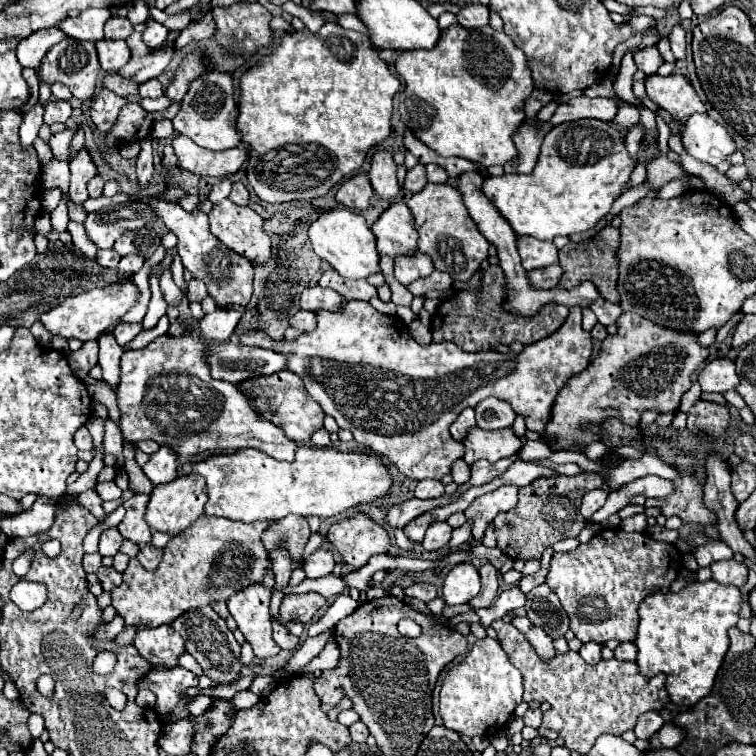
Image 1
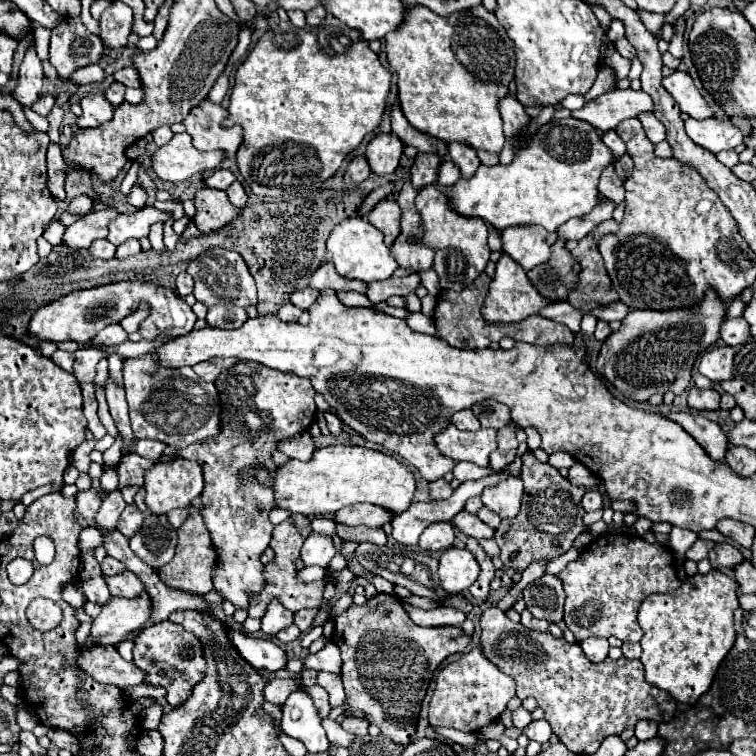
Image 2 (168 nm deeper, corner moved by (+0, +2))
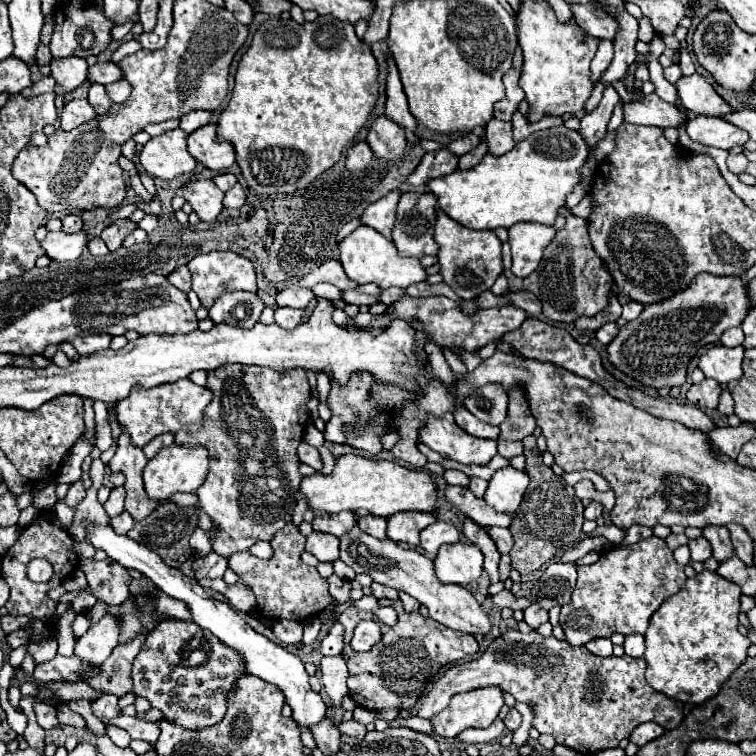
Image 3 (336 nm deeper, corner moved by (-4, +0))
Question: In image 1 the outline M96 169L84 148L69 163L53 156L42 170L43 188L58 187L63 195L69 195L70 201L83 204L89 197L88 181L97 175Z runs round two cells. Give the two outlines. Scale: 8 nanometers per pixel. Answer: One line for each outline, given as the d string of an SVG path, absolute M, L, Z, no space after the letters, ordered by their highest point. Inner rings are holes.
M86 149L81 151L69 162L69 189L67 195L73 203L83 204L89 197L87 184L97 175L97 167L94 165L90 154Z
M53 156L47 167L43 167L42 183L45 189L58 187L63 195L67 195L69 189L69 163Z

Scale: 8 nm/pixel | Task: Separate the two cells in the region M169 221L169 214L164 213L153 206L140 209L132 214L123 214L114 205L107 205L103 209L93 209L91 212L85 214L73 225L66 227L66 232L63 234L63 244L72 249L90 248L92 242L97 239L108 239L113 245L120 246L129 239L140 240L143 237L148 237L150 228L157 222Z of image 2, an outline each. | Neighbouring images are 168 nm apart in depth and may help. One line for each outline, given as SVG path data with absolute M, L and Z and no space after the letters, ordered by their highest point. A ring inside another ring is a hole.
M114 205L103 209L93 209L73 225L66 227L63 234L63 244L72 249L90 248L97 239L106 239L109 233L109 223L123 215Z
M153 206L140 209L132 214L123 214L109 223L109 233L106 239L113 245L120 246L129 239L140 240L148 237L150 228L157 222L169 221L169 214Z

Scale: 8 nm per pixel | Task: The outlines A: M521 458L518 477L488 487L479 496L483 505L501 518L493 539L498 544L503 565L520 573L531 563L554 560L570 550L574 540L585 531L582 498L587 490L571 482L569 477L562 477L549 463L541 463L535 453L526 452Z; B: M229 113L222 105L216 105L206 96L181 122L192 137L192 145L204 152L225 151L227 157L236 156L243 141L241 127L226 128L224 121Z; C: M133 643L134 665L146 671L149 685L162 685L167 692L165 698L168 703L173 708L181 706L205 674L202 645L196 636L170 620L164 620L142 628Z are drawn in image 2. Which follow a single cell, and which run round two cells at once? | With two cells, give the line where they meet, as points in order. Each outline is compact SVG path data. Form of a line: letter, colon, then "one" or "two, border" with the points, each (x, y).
A: two, border (519, 475), (522, 482), (519, 511), (512, 517), (501, 520)
B: one
C: one

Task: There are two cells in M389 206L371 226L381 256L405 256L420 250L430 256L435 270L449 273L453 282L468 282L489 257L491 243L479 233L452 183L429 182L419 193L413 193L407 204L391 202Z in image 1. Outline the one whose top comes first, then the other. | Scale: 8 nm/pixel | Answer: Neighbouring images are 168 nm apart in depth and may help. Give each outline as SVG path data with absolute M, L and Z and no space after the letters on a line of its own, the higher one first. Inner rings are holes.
M427 183L419 193L413 193L407 203L418 232L417 250L430 256L435 270L449 273L453 282L468 282L480 270L482 261L489 257L488 242L470 217L462 195L452 183Z
M391 202L389 206L371 226L379 254L396 257L416 252L418 232L412 212L403 202Z

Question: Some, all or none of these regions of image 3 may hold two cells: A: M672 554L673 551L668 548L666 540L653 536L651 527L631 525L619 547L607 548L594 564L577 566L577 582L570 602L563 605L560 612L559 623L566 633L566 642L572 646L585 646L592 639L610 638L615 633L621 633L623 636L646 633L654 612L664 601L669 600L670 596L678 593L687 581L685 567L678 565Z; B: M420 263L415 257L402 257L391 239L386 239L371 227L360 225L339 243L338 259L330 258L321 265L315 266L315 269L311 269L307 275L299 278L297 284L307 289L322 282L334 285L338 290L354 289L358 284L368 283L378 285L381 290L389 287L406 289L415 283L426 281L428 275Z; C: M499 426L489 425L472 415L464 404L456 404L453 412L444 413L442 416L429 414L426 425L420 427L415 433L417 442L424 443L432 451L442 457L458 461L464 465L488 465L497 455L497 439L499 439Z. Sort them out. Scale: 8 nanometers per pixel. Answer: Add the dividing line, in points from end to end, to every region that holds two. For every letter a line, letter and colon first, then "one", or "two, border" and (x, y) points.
A: two, border (652, 536), (648, 536), (628, 546), (619, 547)
B: two, border (339, 259), (343, 270), (359, 283)
C: two, border (453, 412), (453, 418), (460, 428), (474, 436), (493, 438), (495, 440)

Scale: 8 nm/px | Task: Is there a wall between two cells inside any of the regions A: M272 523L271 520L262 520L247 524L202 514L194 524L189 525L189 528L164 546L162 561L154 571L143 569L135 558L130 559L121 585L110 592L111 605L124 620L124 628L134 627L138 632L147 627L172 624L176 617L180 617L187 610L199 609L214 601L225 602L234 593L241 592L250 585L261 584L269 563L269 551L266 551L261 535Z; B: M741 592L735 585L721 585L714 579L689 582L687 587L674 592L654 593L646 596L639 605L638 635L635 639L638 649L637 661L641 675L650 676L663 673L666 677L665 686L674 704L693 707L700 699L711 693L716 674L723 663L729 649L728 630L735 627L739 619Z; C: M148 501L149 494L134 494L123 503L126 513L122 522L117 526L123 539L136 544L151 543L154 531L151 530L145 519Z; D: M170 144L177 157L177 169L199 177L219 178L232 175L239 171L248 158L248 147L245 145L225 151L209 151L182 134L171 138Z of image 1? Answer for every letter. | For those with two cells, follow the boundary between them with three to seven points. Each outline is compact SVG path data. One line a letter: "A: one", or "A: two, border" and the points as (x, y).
A: one
B: one
C: one
D: one

